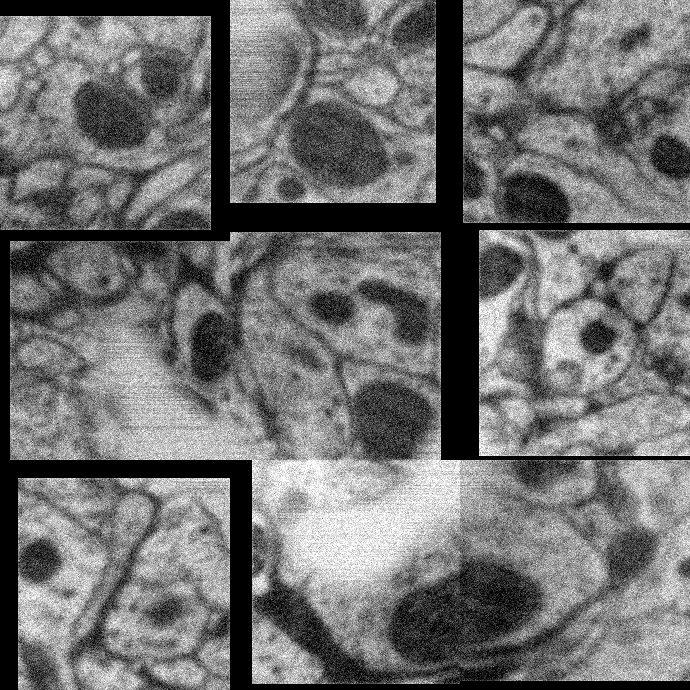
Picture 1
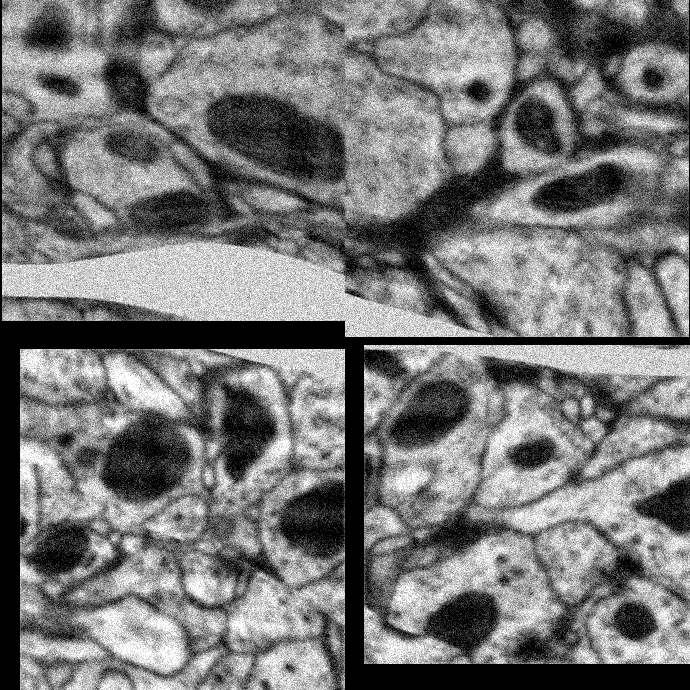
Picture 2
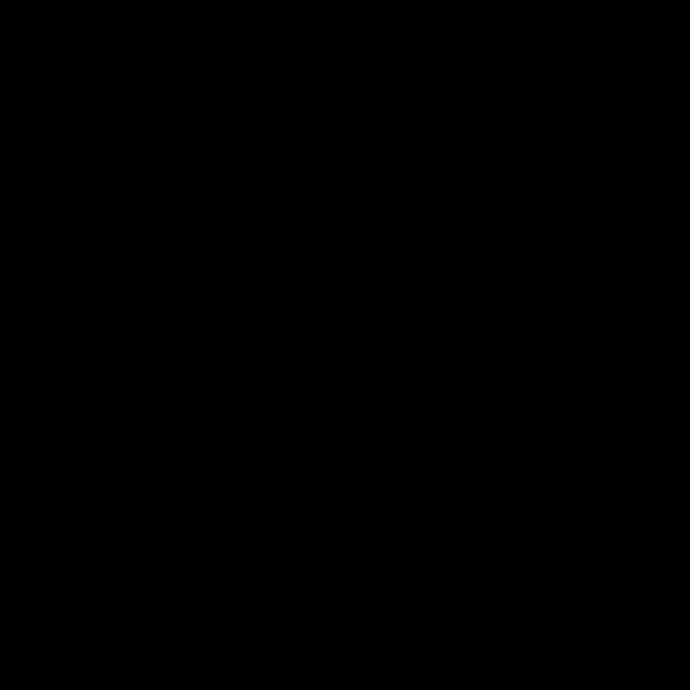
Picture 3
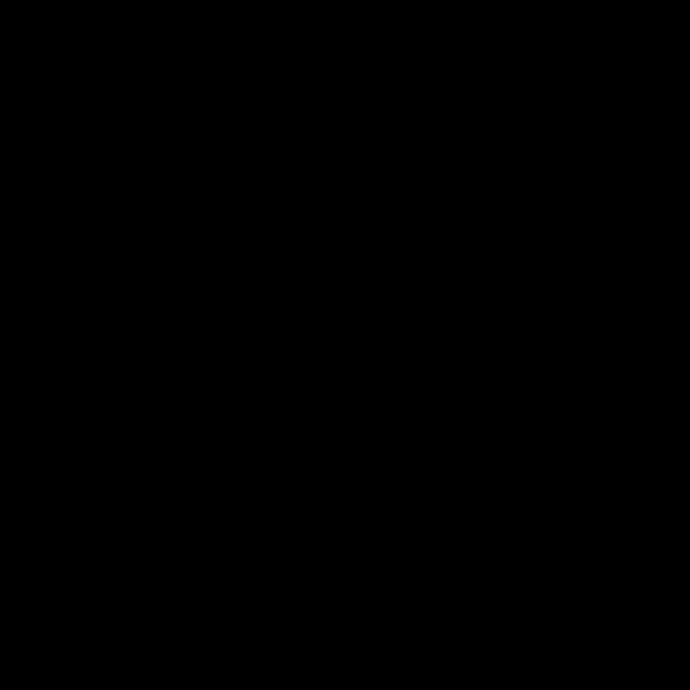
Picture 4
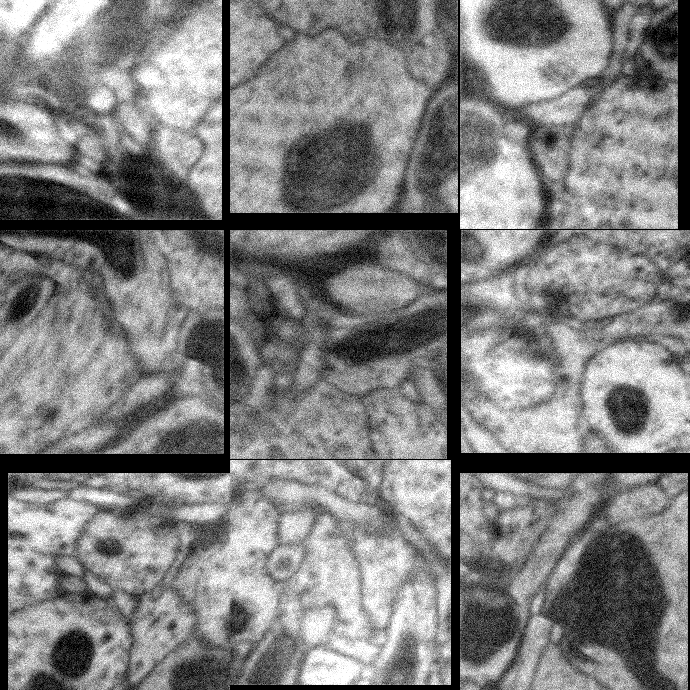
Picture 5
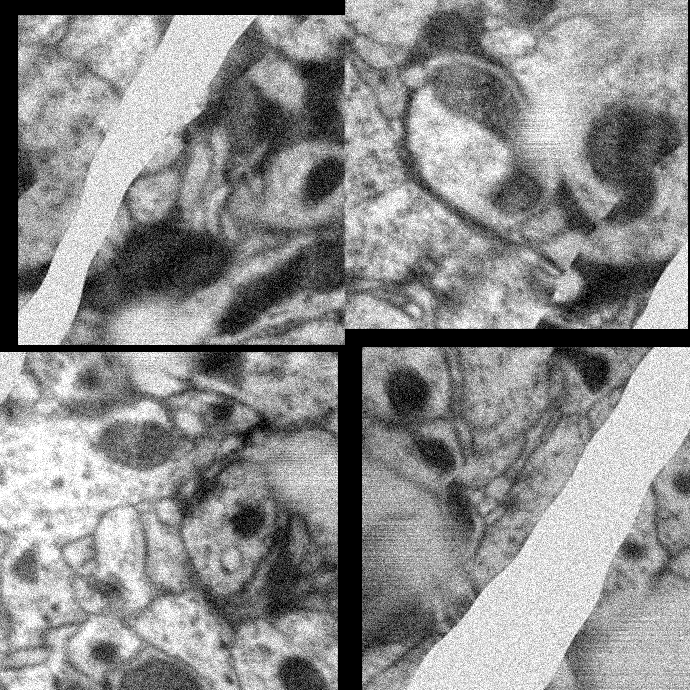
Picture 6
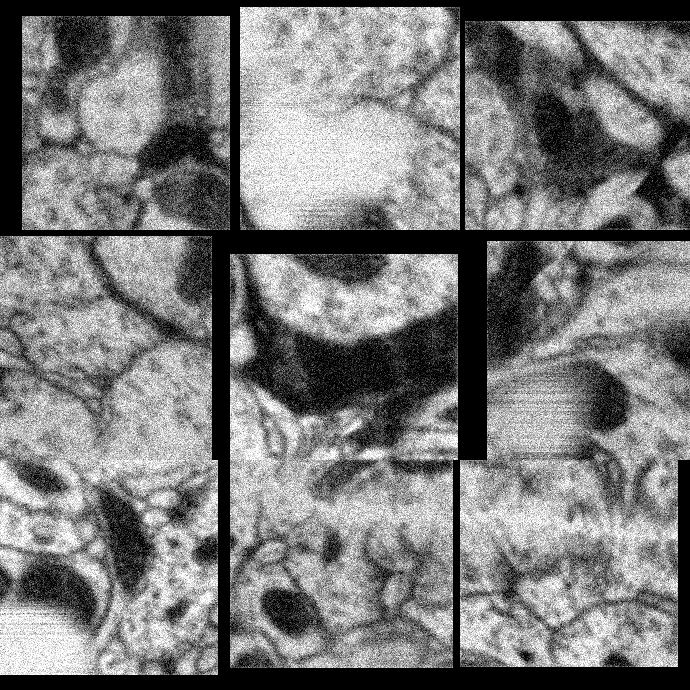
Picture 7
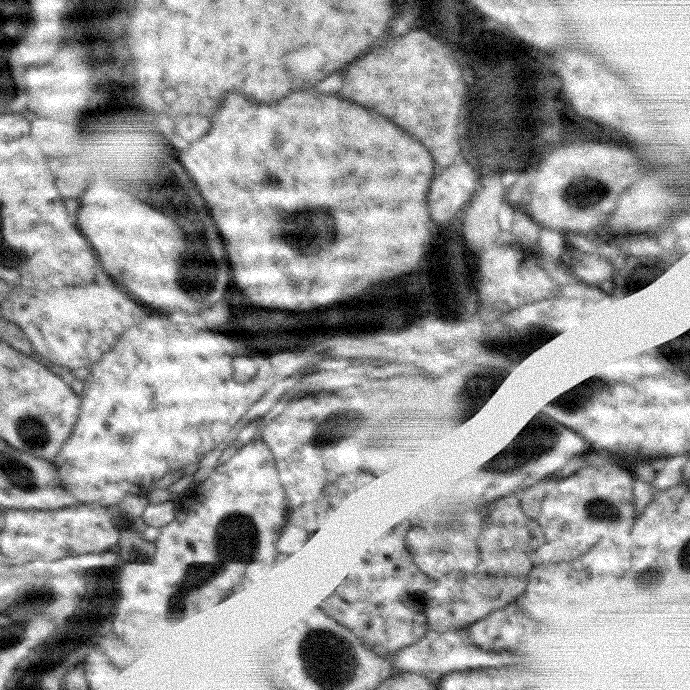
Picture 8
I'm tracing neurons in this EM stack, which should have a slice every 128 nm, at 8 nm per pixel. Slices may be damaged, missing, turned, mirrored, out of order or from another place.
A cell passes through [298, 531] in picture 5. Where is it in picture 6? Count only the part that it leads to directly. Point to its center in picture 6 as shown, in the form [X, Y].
[79, 554]

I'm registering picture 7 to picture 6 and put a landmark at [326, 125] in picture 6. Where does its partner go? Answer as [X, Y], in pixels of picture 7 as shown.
[660, 148]

